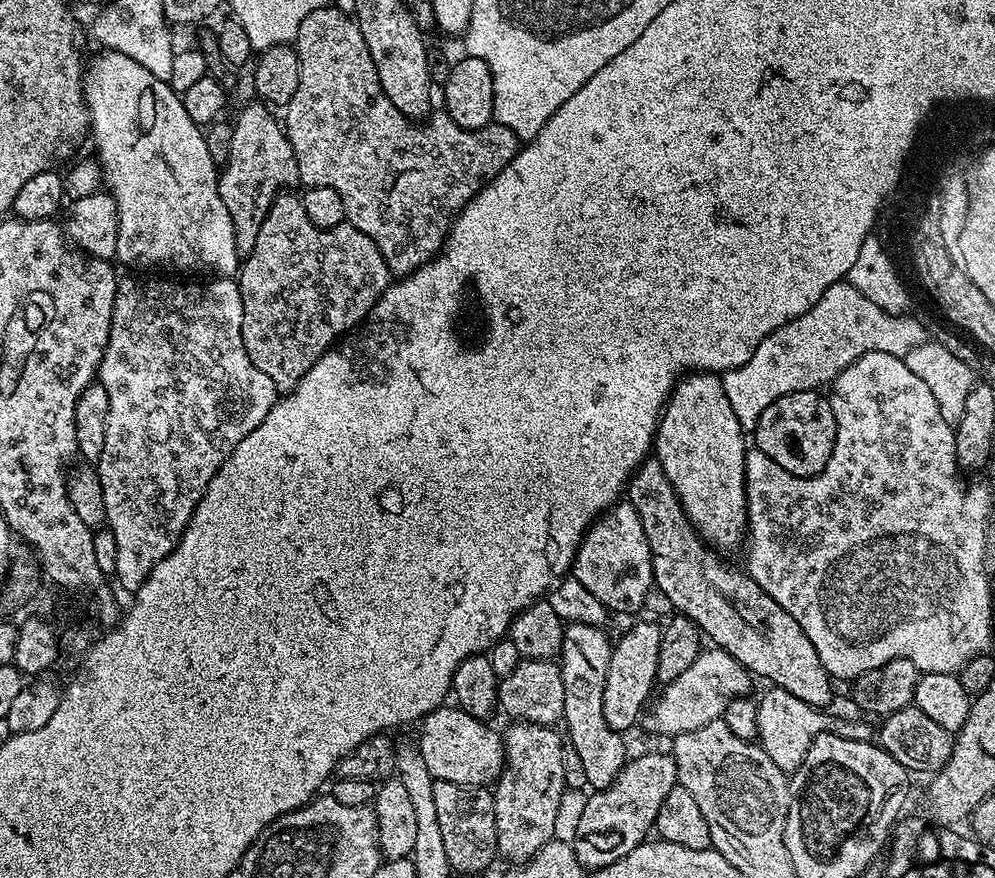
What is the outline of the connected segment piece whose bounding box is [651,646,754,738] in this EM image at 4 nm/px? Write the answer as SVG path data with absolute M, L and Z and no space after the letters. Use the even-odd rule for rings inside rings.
M712 646L701 651L698 658L694 658L683 674L678 674L674 682L663 685L655 697L652 708L652 728L656 732L661 732L665 738L671 738L682 734L686 730L698 730L698 726L706 726L706 722L714 722L723 717L726 706L739 696L747 696L753 690L753 677L748 671L730 658L730 654L723 652L721 648Z

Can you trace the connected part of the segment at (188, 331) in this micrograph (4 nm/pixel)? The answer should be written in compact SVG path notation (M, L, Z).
M212 278L209 284L175 284L172 280L128 280L119 285L114 298L114 314L110 322L110 338L104 347L102 362L98 369L98 382L106 390L106 398L110 398L110 410L106 410L106 442L102 445L102 454L95 461L94 467L102 482L102 502L106 502L104 515L106 526L114 534L114 542L118 542L118 566L114 573L117 585L135 594L146 582L150 570L162 558L166 558L176 548L180 535L190 522L206 486L212 481L214 474L222 466L222 462L234 450L238 442L250 430L257 428L270 414L278 399L278 389L254 362L250 362L250 354L246 354L242 342L242 298L240 286L232 278Z

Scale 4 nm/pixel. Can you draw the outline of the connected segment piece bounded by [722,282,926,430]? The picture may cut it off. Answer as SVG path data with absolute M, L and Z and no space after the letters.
M841 282L830 286L830 290L826 290L826 294L822 294L822 298L818 298L818 302L814 302L814 306L806 310L806 314L786 322L786 326L769 334L756 347L754 354L750 354L750 362L723 373L726 398L734 414L738 414L738 422L745 430L755 429L756 419L760 417L762 410L766 410L766 406L770 406L770 402L791 392L811 392L823 389L823 384L824 387L831 385L839 372L846 370L846 366L850 366L868 352L894 354L901 358L910 354L914 346L925 343L926 340L923 326L910 317L908 314L892 316L886 310L874 306L874 302L866 298L866 294L858 294L858 290L854 290L850 283Z

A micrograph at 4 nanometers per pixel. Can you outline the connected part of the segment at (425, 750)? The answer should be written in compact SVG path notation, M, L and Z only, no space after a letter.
M441 706L419 721L418 728L420 728L418 743L422 759L426 762L426 767L434 780L454 782L458 786L466 786L467 788L482 788L495 785L496 781L500 779L500 773L506 767L504 738L499 731L496 733L488 725L488 722L476 720L455 706Z

